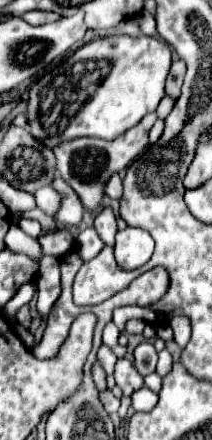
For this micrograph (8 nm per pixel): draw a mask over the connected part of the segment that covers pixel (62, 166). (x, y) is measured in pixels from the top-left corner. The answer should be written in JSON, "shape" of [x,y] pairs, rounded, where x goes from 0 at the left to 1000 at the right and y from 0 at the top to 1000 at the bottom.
{"shape":[[[708,257],[642,289],[623,289],[585,307],[547,311],[538,320],[491,320],[491,316],[349,316],[349,320],[283,325],[255,339],[264,389],[358,434],[358,443],[387,452],[387,466],[406,470],[406,480],[453,484],[453,480],[481,475],[481,452],[500,443],[491,439],[500,407],[519,407],[528,393],[575,389],[642,352],[660,352],[689,339],[689,330],[698,330],[698,298],[726,284],[726,275],[736,275],[736,257]]]}

